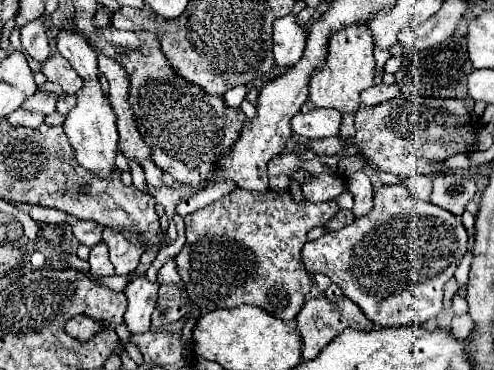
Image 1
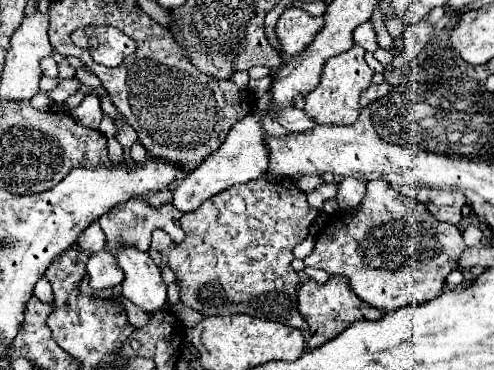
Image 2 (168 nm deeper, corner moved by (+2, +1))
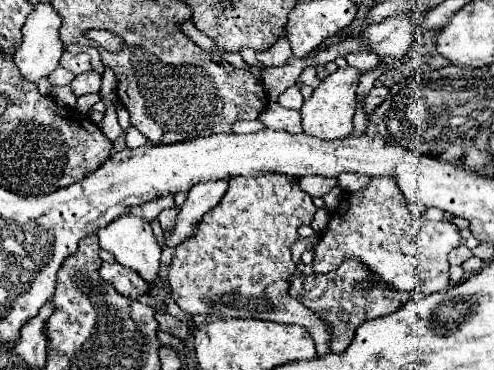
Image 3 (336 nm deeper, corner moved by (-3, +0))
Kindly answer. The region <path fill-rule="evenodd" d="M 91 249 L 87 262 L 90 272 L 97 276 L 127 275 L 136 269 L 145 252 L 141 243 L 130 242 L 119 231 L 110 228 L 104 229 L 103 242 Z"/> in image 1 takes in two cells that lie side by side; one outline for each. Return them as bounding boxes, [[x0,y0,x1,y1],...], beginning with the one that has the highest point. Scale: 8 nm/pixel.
[[103,228,145,276],[87,243,115,276]]

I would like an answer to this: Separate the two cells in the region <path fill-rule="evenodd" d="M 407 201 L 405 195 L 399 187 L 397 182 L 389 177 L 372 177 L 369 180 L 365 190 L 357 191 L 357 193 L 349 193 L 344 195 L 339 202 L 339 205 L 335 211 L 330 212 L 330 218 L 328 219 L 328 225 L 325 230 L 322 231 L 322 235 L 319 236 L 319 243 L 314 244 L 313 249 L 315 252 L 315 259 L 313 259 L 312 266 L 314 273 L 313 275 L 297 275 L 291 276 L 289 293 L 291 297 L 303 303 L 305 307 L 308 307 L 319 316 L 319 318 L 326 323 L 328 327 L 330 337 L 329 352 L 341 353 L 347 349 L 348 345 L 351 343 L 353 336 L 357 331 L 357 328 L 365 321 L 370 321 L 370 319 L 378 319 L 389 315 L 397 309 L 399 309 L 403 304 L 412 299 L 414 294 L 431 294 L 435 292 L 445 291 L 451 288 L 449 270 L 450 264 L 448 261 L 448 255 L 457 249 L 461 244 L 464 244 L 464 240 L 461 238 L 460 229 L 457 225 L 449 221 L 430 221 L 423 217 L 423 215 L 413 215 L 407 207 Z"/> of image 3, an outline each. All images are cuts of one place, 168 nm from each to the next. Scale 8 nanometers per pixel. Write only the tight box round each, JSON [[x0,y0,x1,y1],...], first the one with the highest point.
[[313,177,464,294],[289,259,414,353]]

